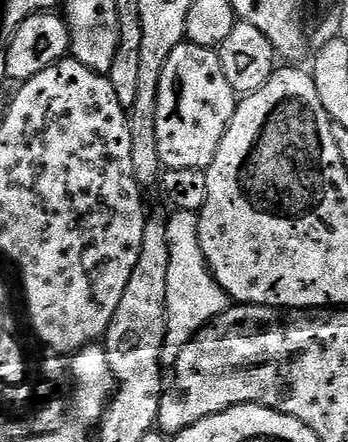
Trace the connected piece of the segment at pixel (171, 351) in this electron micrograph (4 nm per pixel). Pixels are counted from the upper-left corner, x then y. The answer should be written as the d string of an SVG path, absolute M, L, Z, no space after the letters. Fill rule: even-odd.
M172 211L167 216L169 234L169 280L165 282L167 303L167 341L163 347L163 363L174 366L183 347L194 340L208 324L219 319L229 307L229 297L215 281L199 241L199 218L193 212Z

